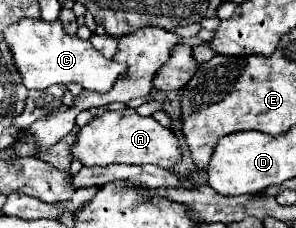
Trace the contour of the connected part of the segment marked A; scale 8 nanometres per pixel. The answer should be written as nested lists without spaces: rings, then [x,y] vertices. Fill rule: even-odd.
[[[124,108],[118,112],[104,112],[96,116],[78,134],[72,146],[74,158],[84,166],[108,166],[108,164],[154,164],[162,168],[172,168],[180,158],[182,150],[176,134],[156,122],[152,116],[138,116],[136,110]]]

